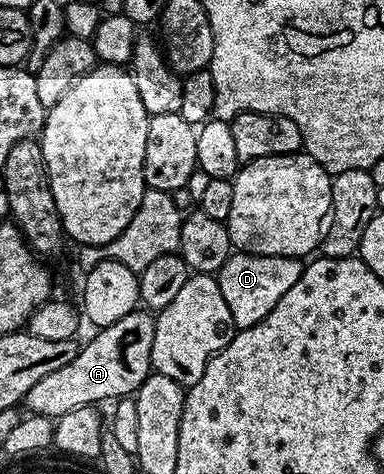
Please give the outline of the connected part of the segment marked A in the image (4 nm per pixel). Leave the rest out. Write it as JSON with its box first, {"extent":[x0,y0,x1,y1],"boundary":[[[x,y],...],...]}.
{"extent":[23,309,155,417],"boundary":[[[137,309],[122,317],[122,321],[114,321],[114,325],[99,328],[96,336],[77,350],[70,365],[62,365],[62,369],[48,373],[24,394],[23,406],[28,406],[32,410],[29,412],[36,417],[59,417],[79,407],[100,405],[103,399],[135,396],[153,370],[151,346],[155,325],[151,310]]]}

